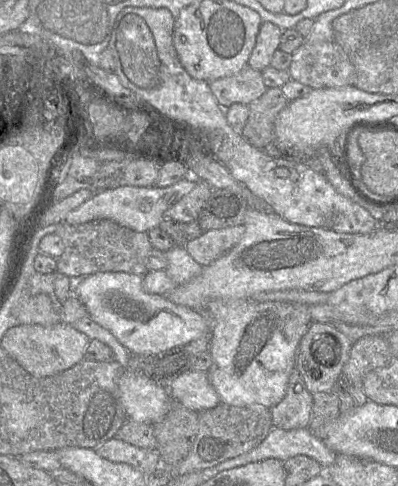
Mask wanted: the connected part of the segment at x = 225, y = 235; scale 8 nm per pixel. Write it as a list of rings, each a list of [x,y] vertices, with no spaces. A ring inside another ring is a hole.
[[[245,225],[213,229],[184,244],[189,255],[201,266],[206,267],[227,253],[243,237]]]

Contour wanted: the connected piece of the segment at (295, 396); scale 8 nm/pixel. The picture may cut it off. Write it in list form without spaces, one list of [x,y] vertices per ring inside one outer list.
[[[294,368],[289,376],[283,399],[270,408],[272,428],[292,430],[308,427],[313,407],[313,395],[307,389],[300,372]]]

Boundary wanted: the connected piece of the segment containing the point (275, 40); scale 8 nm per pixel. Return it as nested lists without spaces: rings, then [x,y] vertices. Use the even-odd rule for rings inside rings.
[[[262,22],[255,46],[248,60],[248,66],[262,71],[270,65],[275,51],[279,48],[282,29],[272,22]]]

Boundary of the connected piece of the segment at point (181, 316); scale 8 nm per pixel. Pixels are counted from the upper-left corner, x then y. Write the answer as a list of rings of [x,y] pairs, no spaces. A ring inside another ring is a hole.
[[[101,272],[75,281],[75,295],[85,306],[89,317],[101,327],[109,330],[131,354],[158,354],[190,343],[211,333],[211,322],[207,314],[197,309],[178,305],[166,296],[144,291],[142,276],[124,272]]]

